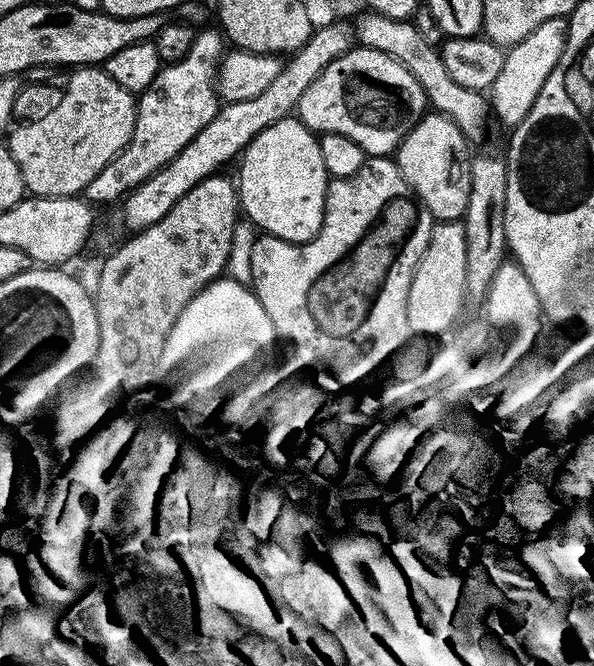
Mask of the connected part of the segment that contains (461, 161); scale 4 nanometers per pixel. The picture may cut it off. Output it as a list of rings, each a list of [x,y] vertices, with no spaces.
[[[425,114],[415,126],[406,134],[400,147],[394,153],[396,165],[402,170],[402,178],[414,190],[414,194],[430,210],[433,221],[445,220],[463,221],[466,206],[470,206],[470,178],[472,177],[473,153],[468,152],[470,141],[461,134],[458,126],[450,122],[450,118],[439,114]]]

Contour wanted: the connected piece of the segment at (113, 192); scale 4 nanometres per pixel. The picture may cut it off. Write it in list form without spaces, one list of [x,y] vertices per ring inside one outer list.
[[[215,27],[197,31],[194,38],[194,46],[190,46],[190,54],[173,64],[166,64],[161,67],[158,78],[150,82],[150,86],[145,92],[139,93],[136,101],[136,121],[134,122],[134,134],[130,142],[123,148],[107,166],[94,177],[94,182],[90,182],[86,189],[86,196],[93,205],[108,204],[111,200],[119,201],[128,195],[133,188],[136,188],[146,178],[150,178],[162,166],[166,166],[182,149],[210,118],[222,107],[222,101],[218,95],[216,87],[216,73],[220,70],[220,62],[226,55],[226,41]]]

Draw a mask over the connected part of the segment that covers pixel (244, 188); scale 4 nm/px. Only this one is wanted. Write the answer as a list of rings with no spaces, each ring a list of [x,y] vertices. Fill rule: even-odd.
[[[298,118],[279,120],[253,138],[239,157],[239,164],[240,208],[261,233],[295,244],[304,244],[318,234],[330,177],[326,166],[322,166],[317,133],[311,132]]]

